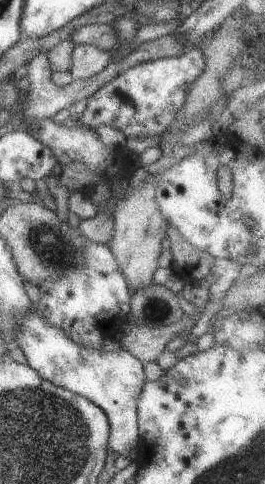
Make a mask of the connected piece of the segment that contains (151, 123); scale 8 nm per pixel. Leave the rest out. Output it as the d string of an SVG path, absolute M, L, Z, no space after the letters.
M200 47L189 49L179 57L164 57L138 64L90 94L80 105L82 114L71 121L93 131L98 130L98 126L113 126L114 130L120 129L126 138L159 136L182 110L188 90L202 74L205 64Z

